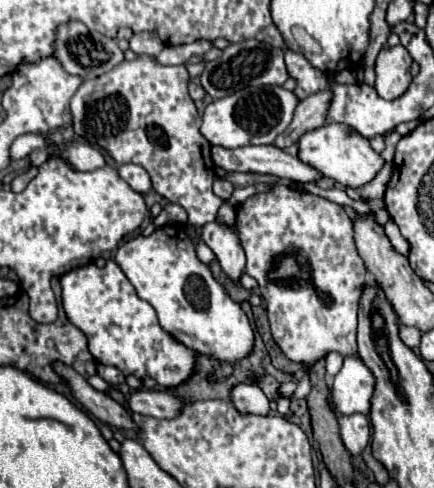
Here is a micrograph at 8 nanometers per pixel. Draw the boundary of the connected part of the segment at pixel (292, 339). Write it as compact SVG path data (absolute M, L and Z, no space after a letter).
M272 182L270 190L250 196L239 206L237 228L246 252L246 272L258 282L266 300L272 338L282 352L290 360L304 364L314 364L328 352L354 356L356 312L366 268L356 252L352 220L344 208L326 198Z

